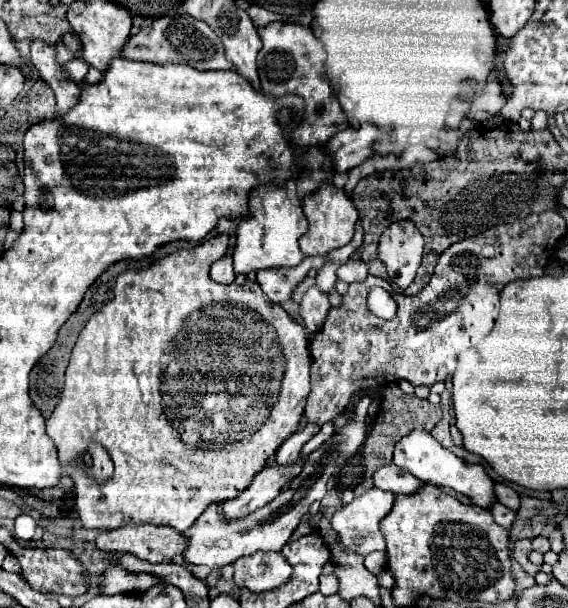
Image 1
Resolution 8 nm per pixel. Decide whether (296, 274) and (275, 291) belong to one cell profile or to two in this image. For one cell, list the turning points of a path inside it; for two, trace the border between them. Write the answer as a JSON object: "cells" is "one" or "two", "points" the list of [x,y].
{"cells":"one","points":[[281,285]]}

